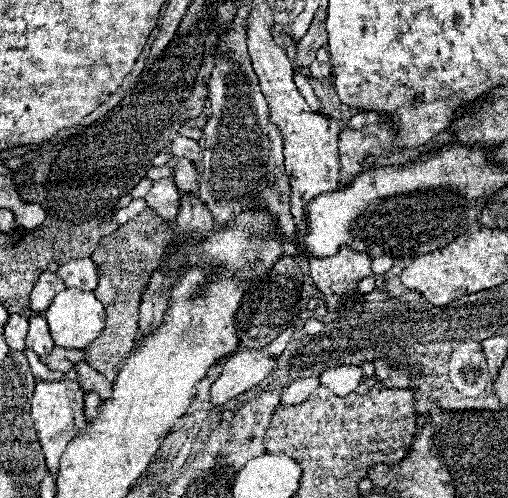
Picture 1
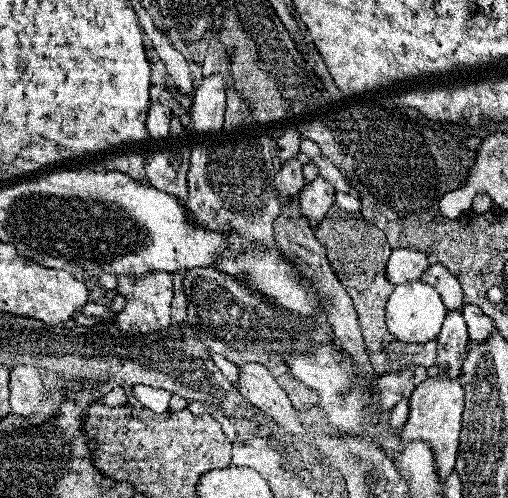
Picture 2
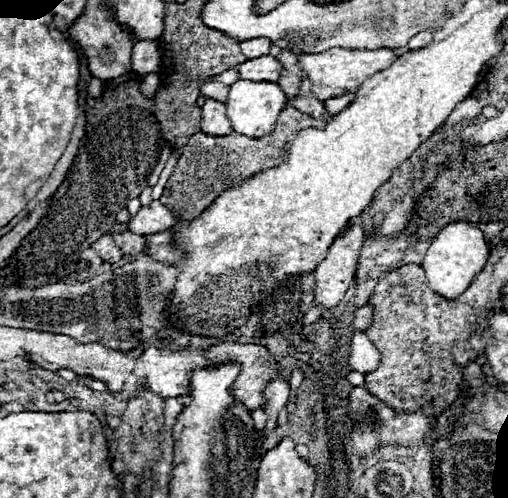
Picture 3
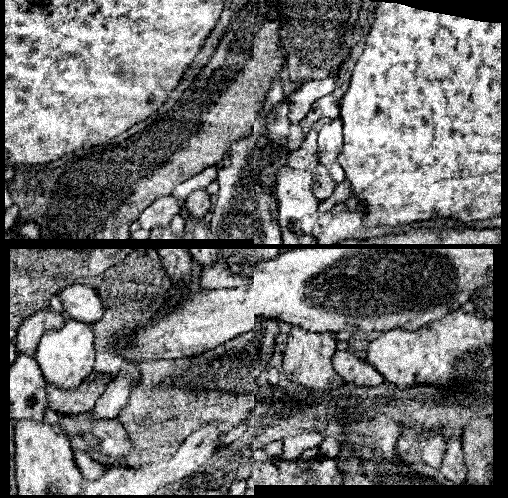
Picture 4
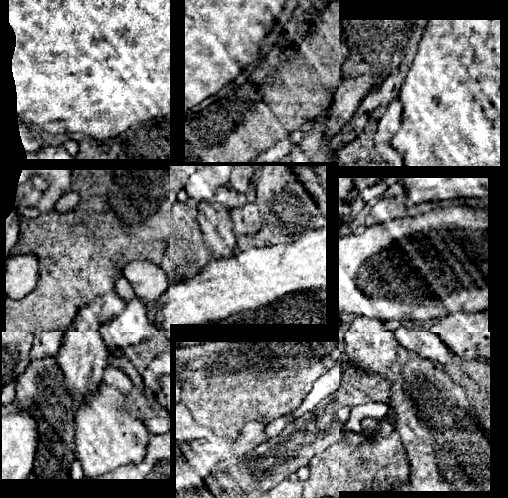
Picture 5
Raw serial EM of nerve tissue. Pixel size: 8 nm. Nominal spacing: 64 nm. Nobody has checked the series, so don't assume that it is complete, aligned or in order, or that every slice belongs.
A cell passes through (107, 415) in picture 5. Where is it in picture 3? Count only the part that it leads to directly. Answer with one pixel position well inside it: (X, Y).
(339, 71)

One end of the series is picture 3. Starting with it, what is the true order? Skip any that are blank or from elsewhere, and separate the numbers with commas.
3, 1, 2, 4, 5

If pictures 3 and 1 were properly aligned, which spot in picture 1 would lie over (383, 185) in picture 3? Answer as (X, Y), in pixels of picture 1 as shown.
(177, 425)

